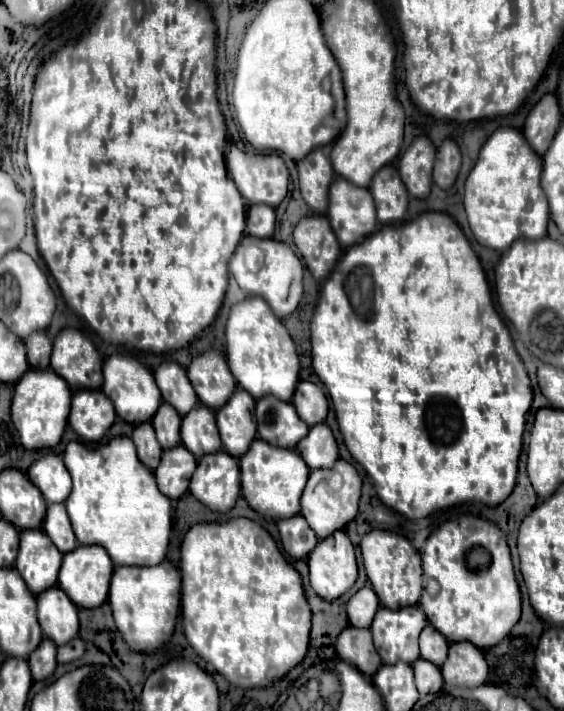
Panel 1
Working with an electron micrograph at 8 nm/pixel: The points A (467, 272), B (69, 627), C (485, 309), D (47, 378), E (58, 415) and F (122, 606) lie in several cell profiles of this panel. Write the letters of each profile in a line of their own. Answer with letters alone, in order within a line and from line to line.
A C
B
D E
F

